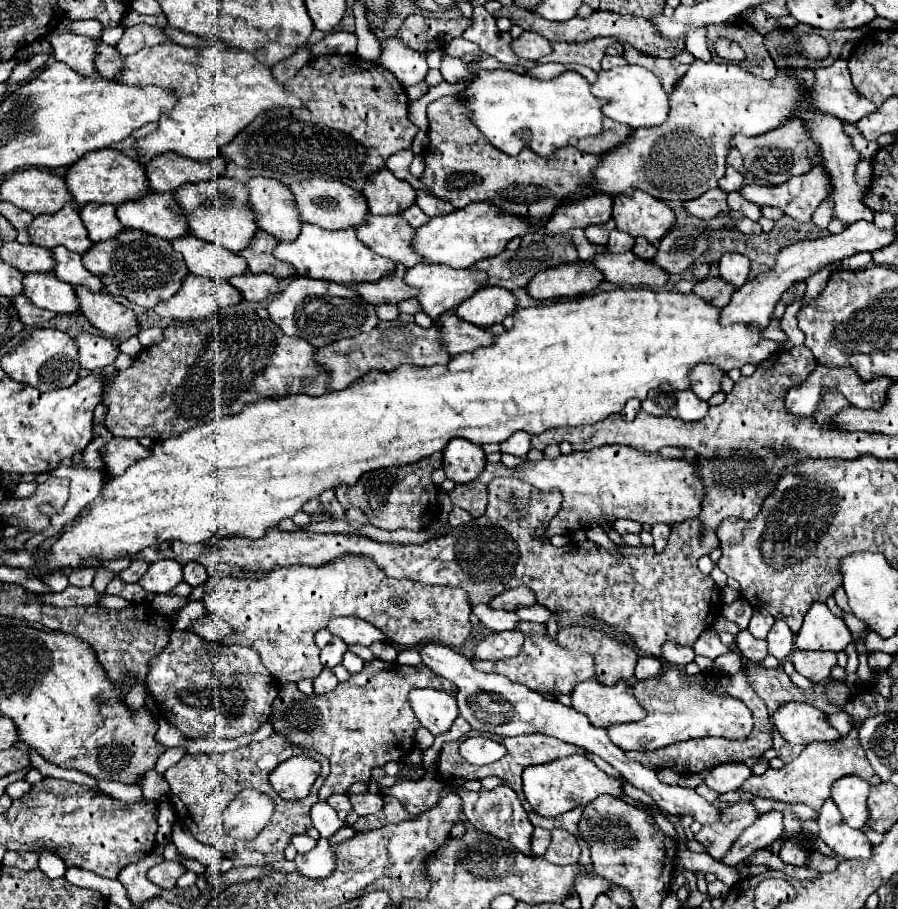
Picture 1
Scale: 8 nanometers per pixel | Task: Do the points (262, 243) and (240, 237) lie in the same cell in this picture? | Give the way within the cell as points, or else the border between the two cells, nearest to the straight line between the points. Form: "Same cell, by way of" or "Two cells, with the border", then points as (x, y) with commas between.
Two cells, with the border (240, 254), (244, 249), (246, 249), (248, 245), (250, 245), (251, 240), (255, 237), (255, 234), (259, 230)

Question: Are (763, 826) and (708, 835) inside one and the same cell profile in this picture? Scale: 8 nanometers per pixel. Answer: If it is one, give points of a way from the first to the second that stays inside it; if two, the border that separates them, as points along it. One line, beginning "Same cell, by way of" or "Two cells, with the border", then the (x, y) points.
Two cells, with the border (721, 862), (722, 857), (730, 850), (734, 841), (737, 841), (738, 837), (744, 832), (744, 829), (752, 825), (759, 816)

